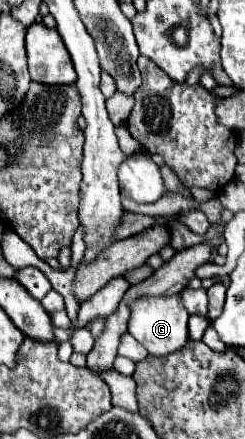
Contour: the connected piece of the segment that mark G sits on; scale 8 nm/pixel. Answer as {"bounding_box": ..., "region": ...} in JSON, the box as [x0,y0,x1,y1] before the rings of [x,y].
{"bounding_box":[129,296,189,356],"region":[[[167,296],[167,298],[143,298],[131,304],[131,320],[129,320],[129,334],[145,346],[145,350],[153,356],[167,356],[175,350],[181,350],[189,342],[187,330],[189,314],[181,306],[181,296]]]}

